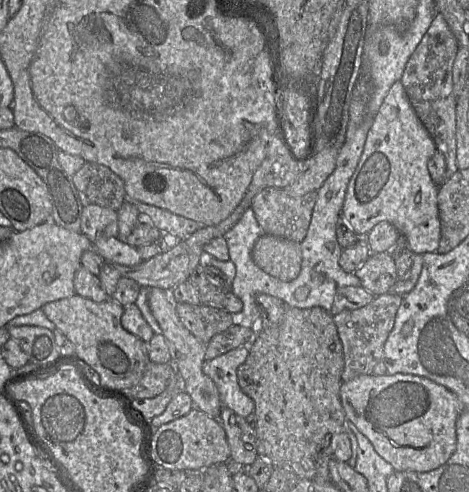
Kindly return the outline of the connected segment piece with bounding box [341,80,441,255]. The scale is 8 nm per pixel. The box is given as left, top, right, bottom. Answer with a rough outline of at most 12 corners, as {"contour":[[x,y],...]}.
{"contour":[[401,80],[374,117],[342,207],[437,251],[436,145]]}

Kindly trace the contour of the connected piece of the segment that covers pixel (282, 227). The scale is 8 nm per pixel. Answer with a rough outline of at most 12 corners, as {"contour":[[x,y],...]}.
{"contour":[[269,187],[251,208],[265,234],[301,243],[318,191]]}

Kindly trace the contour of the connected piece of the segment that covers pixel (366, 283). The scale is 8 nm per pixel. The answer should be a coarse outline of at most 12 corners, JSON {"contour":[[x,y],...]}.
{"contour":[[390,252],[371,253],[356,271],[374,297],[398,281]]}

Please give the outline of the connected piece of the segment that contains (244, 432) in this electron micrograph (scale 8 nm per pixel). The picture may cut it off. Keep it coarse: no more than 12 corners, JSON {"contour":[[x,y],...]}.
{"contour":[[227,407],[218,420],[231,459],[244,466],[258,456],[253,425]]}

